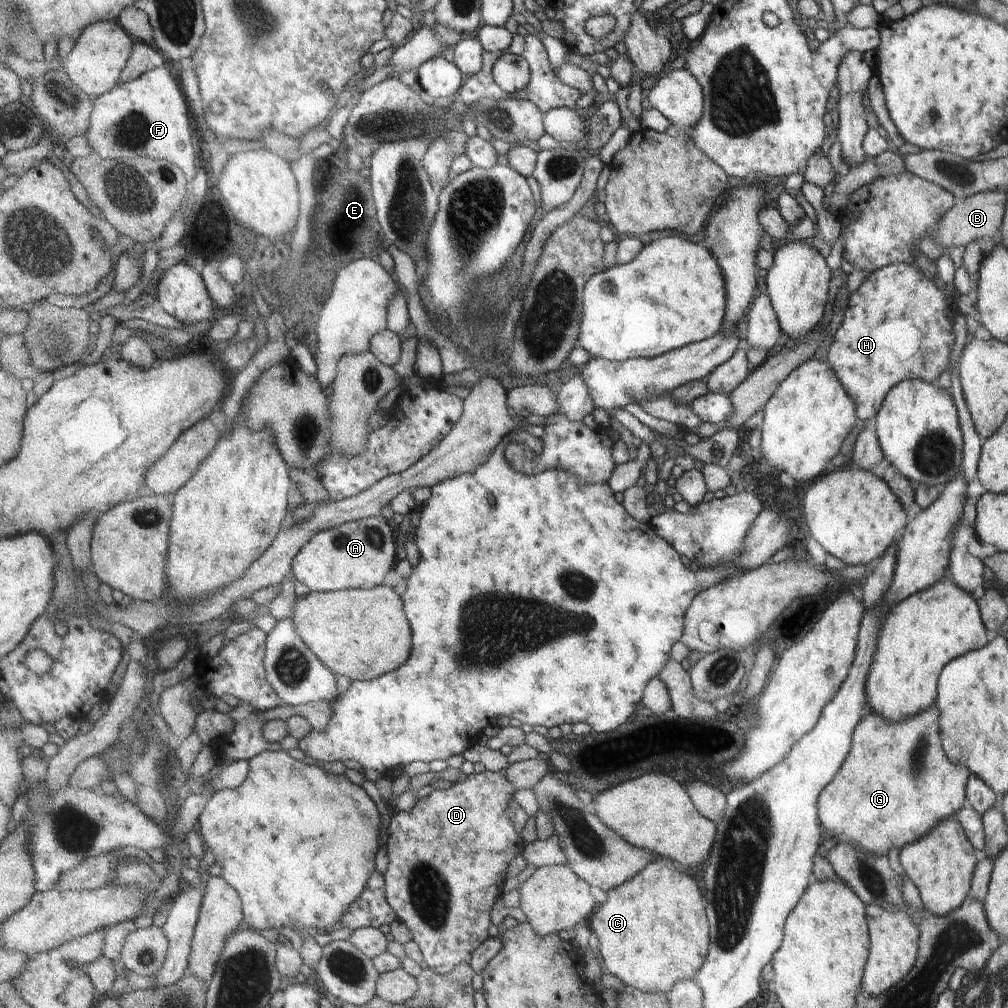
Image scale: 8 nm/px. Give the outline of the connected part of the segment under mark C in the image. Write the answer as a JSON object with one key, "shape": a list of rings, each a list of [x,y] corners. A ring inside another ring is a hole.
{"shape":[[[656,856],[656,860],[640,875],[611,891],[607,902],[591,918],[591,926],[598,934],[602,958],[609,973],[643,992],[661,991],[669,994],[680,980],[695,980],[709,954],[709,921],[706,920],[704,906],[702,894],[692,876],[682,872],[681,866],[667,857]]]}

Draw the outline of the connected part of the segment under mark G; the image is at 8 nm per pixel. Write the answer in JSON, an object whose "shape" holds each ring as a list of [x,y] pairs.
{"shape":[[[935,704],[927,710],[921,711],[904,721],[890,721],[884,719],[880,714],[870,711],[855,727],[851,744],[852,747],[840,768],[840,772],[838,772],[838,774],[834,776],[834,780],[824,788],[818,800],[820,823],[833,835],[835,841],[851,841],[861,847],[866,853],[887,855],[892,848],[898,848],[900,850],[906,844],[923,838],[940,820],[954,816],[958,810],[962,809],[964,802],[967,800],[966,784],[971,773],[963,765],[950,762],[948,756],[944,753],[939,732],[939,709]]]}

